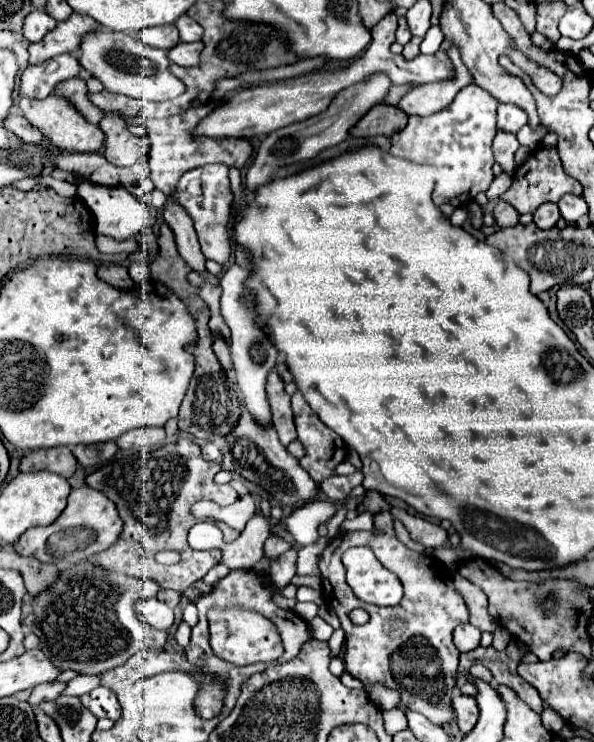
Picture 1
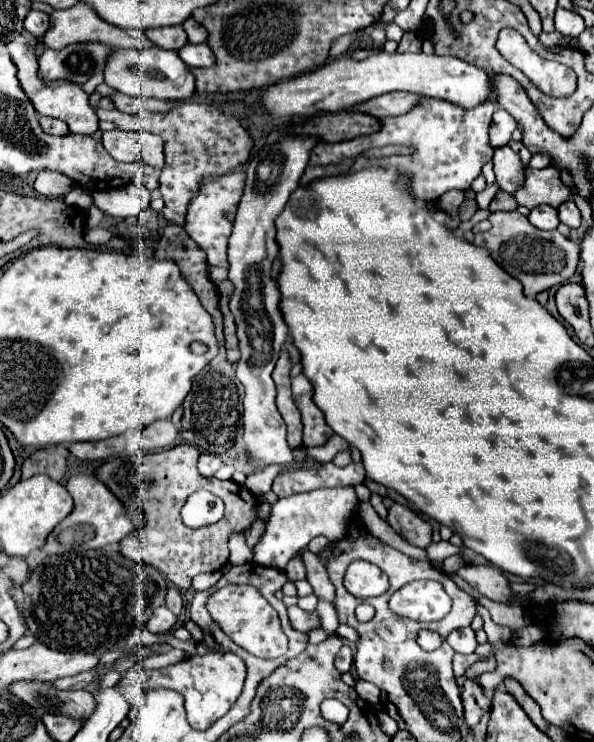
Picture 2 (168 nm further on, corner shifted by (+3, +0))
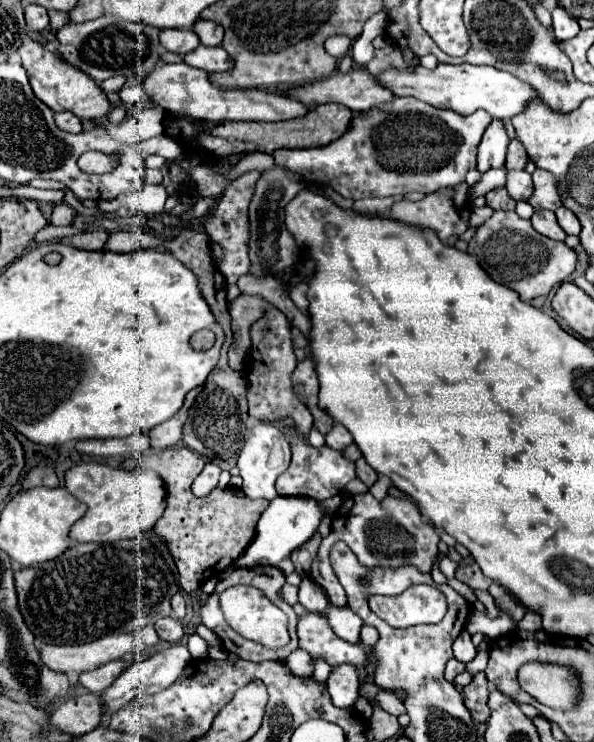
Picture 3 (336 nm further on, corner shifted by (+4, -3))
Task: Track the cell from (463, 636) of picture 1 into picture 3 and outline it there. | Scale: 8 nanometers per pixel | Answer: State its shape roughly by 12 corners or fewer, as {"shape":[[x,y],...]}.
{"shape":[[466,630],[454,640],[454,658],[470,662],[476,646]]}

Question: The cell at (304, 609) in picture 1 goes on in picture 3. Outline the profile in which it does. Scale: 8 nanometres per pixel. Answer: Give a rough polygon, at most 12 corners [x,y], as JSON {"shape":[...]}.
{"shape":[[304,578],[300,604],[324,614],[328,596],[316,582]]}

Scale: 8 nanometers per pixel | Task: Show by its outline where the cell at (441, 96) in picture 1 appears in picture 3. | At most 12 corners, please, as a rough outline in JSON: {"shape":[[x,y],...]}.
{"shape":[[366,70],[290,90],[308,108],[342,104],[352,112],[394,100]]}

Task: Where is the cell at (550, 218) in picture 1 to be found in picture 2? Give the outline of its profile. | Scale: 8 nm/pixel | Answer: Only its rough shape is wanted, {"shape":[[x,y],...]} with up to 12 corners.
{"shape":[[551,205],[531,209],[529,221],[543,231],[557,229],[557,209]]}

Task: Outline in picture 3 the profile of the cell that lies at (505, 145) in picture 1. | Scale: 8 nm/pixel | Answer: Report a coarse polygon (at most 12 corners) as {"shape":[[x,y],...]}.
{"shape":[[506,170],[506,190],[524,200],[534,190],[526,170]]}

